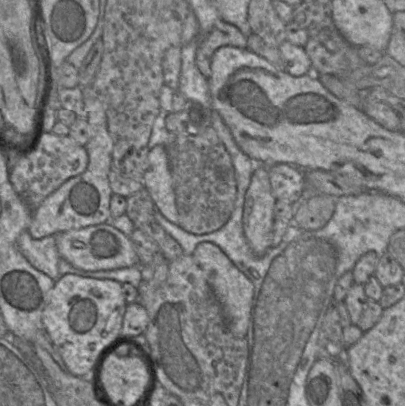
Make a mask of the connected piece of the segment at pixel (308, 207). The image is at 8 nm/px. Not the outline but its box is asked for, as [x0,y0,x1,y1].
[293,195,336,230]

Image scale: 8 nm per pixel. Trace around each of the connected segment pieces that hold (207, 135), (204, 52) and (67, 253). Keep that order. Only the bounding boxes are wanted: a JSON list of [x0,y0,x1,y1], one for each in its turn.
[[163,126,237,234],[196,20,247,79],[55,223,139,271]]

